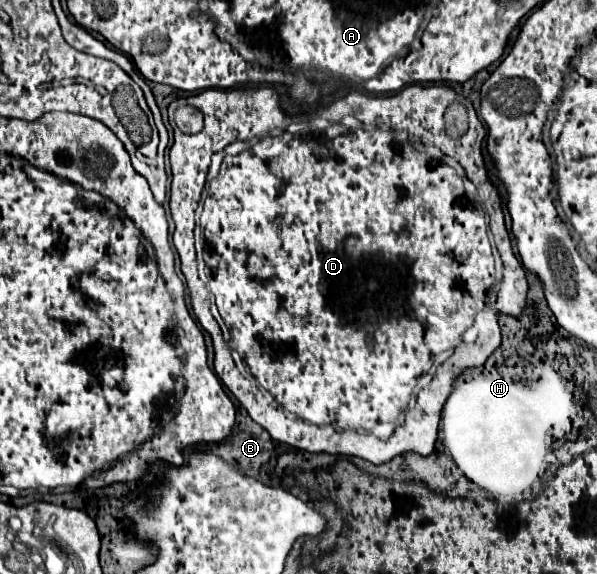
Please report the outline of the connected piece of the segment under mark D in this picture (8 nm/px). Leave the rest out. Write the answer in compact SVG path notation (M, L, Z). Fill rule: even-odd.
M408 85L408 87L404 87L404 89L402 89L402 91L398 91L398 93L394 93L394 95L386 95L386 97L378 97L378 95L366 95L366 93L360 93L360 91L352 91L352 93L348 93L348 95L346 95L346 97L342 97L342 99L336 99L336 101L332 101L332 103L330 103L330 107L324 107L324 109L318 109L318 111L314 111L314 115L318 115L318 117L324 117L324 119L328 119L328 121L332 121L332 125L330 125L330 127L326 127L326 129L312 129L312 127L310 127L310 125L308 125L308 127L304 127L304 131L302 131L302 133L290 133L290 131L286 131L286 128L287 128L287 127L288 127L288 126L289 126L289 124L290 124L290 123L291 123L291 122L292 122L292 117L291 117L291 116L289 116L289 115L286 115L286 113L284 113L284 111L282 111L282 109L280 109L280 97L278 97L278 93L276 93L276 91L274 91L274 89L270 89L270 87L260 87L260 89L208 89L208 91L202 91L202 93L198 93L198 95L192 95L192 97L186 97L186 99L176 99L176 101L174 101L174 103L170 103L170 107L168 107L168 115L170 115L170 123L172 123L172 127L174 127L174 145L172 145L172 149L170 149L170 165L172 165L172 191L170 191L170 215L172 215L172 219L174 219L174 223L176 223L176 231L174 231L174 239L172 239L172 241L174 241L174 247L176 247L176 251L178 251L178 255L180 255L180 269L182 269L182 273L184 273L184 277L186 277L186 285L188 285L188 291L190 291L190 297L192 297L192 309L194 309L194 313L196 313L196 317L198 317L198 321L200 321L200 325L202 325L202 327L204 327L204 329L206 329L206 331L208 331L208 333L210 333L210 335L212 335L212 341L214 341L214 351L216 351L216 359L214 359L214 369L216 369L216 375L218 375L218 377L220 377L220 379L222 379L222 381L224 381L224 385L226 385L226 387L228 387L228 389L230 389L230 393L232 393L232 395L234 395L234 397L236 397L236 399L238 399L238 401L240 401L240 403L242 403L242 405L244 405L244 409L246 409L246 411L248 411L248 415L250 415L250 417L252 417L252 419L254 419L254 421L256 421L256 423L258 423L258 425L262 425L262 427L264 427L264 429L266 429L266 431L268 431L268 433L270 433L270 435L272 435L272 439L276 439L276 441L280 441L280 443L288 443L288 445L292 445L292 447L296 447L296 449L304 449L304 451L310 451L310 453L330 453L330 455L337 455L337 456L339 456L339 455L340 455L340 456L343 456L343 457L350 457L350 456L355 456L355 457L362 457L362 459L366 459L366 461L370 461L370 463L374 463L374 465L380 465L380 463L386 463L386 461L390 461L390 459L392 459L392 457L396 457L396 455L400 455L400 453L404 453L404 451L416 451L416 453L420 453L420 455L430 455L430 453L432 453L432 451L434 451L434 443L436 443L436 435L438 435L438 423L440 423L440 411L442 411L442 407L444 407L444 403L446 403L446 399L448 399L448 397L450 397L450 393L452 393L452 385L454 385L454 381L456 381L456 379L458 379L458 377L460 377L460 375L462 375L462 373L464 373L464 371L466 371L466 369L470 369L470 367L480 367L480 365L484 365L484 363L486 363L486 359L488 359L488 357L490 357L490 355L492 355L492 353L494 353L494 351L496 351L496 349L498 349L498 347L500 347L500 325L498 325L498 317L500 317L500 315L512 315L512 317L520 317L520 315L522 315L522 311L524 311L524 307L526 307L526 295L528 295L528 281L526 281L526 269L524 269L524 267L522 267L522 263L520 263L520 261L518 261L518 259L516 259L516 255L514 255L514 251L512 251L512 241L510 241L510 235L508 235L508 231L506 231L506 225L504 225L504 213L502 213L502 199L500 199L500 193L498 193L498 189L496 189L496 185L494 185L494 183L492 183L492 181L490 181L490 179L488 179L488 177L486 177L486 173L488 173L488 171L486 171L486 165L484 165L484 161L482 161L482 141L484 141L484 137L486 137L486 129L484 129L484 125L482 125L482 121L480 121L480 119L478 119L478 117L476 117L476 111L474 111L474 109L472 109L472 105L470 105L470 103L468 103L468 101L464 101L464 103L466 103L466 107L468 107L468 115L470 115L470 129L468 129L468 131L466 131L466 133L464 133L464 135L462 135L462 137L452 137L452 136L450 136L450 135L448 135L448 133L447 133L447 131L446 131L446 125L445 125L445 130L444 130L444 127L442 127L442 121L444 121L444 111L446 111L446 107L448 107L448 105L450 105L450 103L452 103L452 101L458 101L458 99L460 99L460 95L456 95L456 93L454 93L454 89L452 89L452 87L446 87L446 85L428 85L428 87L424 87L424 85ZM178 105L194 105L194 107L196 107L196 109L200 109L200 111L202 111L202 115L204 115L204 129L202 129L202 131L200 131L200 133L196 133L196 135L184 135L184 133L182 133L182 131L180 131L180 129L178 129L178 127L176 127L176 125L174 125L174 109L176 109L176 107L178 107ZM344 115L354 115L354 117L358 117L358 119L360 119L360 123L364 123L364 125L372 125L372 127L374 127L374 129L364 129L364 127L358 127L358 129L354 129L354 131L350 131L350 129L346 129L346 127L344 127L344 125L342 125L342 123L336 123L336 121L340 121L340 119L342 119L342 117L344 117ZM378 125L390 125L390 127L394 127L394 129L408 129L408 131L410 131L410 135L412 135L412 143L418 143L418 141L420 141L420 143L424 143L424 145L440 145L440 146L437 146L437 147L439 147L439 148L440 148L440 149L441 149L441 150L442 150L442 151L443 151L443 153L450 153L450 155L452 155L452 157L454 157L454 159L456 159L456 161L458 161L458 163L460 163L460 165L462 165L462 167L464 167L464 169L466 169L466 177L468 177L468 179L470 179L470 181L472 181L472 183L474 183L474 185L476 185L476 187L478 187L478 193L480 193L480 197L482 197L482 203L484 203L484 205L486 205L486 211L488 211L488 217L490 217L490 231L492 231L492 235L494 235L494 239L496 239L496 245L498 245L498 250L497 250L497 247L496 247L496 245L495 245L495 242L494 242L494 240L493 240L493 237L490 237L490 238L491 238L491 245L492 245L492 247L490 247L490 241L488 241L488 231L486 231L486 219L484 219L484 211L482 211L482 209L480 209L480 205L476 205L476 203L472 203L472 201L470 201L470 199L468 199L468 197L466 197L466 191L464 191L464 181L462 181L462 177L460 177L460 175L458 175L458 173L456 173L456 171L454 171L454 169L452 169L452 167L450 167L450 165L446 165L446 163L436 163L436 161L434 161L434 159L432 159L432 157L428 157L428 155L426 155L426 153L422 153L422 151L416 151L416 149L414 149L414 145L412 145L412 143L410 143L410 141L408 141L408 143L396 143L396 141L394 141L394 139L392 139L392 133L390 133L390 131L382 131L382 129L378 129ZM274 127L278 127L278 129L281 129L281 130L282 130L282 133L280 133L280 135L270 135L270 131L271 131L271 130L273 130L273 129L274 129ZM252 137L258 137L258 143L254 143L254 145L250 145L250 147L248 147L248 149L244 149L244 151L242 151L242 153L238 153L238 155L226 155L226 157L224 157L224 161L222 161L222 165L220 165L220 173L218 173L218 175L216 175L216 177L214 177L214 179L212 179L212 181L210 181L210 182L209 182L209 189L208 189L208 191L206 191L206 190L205 190L205 185L206 185L206 182L207 182L207 176L208 176L208 170L209 170L209 167L210 167L210 164L211 164L211 158L212 158L212 155L214 155L214 153L218 153L218 151L222 151L222 149L224 149L224 147L226 147L226 145L230 145L230 143L232 143L232 141L236 141L236 139L252 139ZM194 221L195 221L195 222L196 222L196 226L197 226L197 225L198 225L198 224L199 224L199 225L202 225L202 231L203 231L203 229L204 229L204 233L203 233L203 234L202 234L202 237L195 237L195 233L194 233L194 231L195 231L195 228L196 228L196 226L194 226ZM380 265L384 265L384 273L378 273L378 269L380 269ZM376 273L378 273L378 295L380 295L380 299L382 299L382 303L364 303L364 305L370 305L370 307L366 307L366 313L368 313L368 315L366 315L366 317L364 317L364 323L360 323L360 319L362 319L362 317L358 317L358 313L360 313L360 311L358 311L358 309L362 309L362 305L360 305L360 307L356 307L356 305L352 305L352 301L356 301L356 297L364 297L364 293L368 293L368 289L372 289L372 277L376 277ZM496 276L497 276L497 277L498 277L498 279L499 279L499 278L500 278L500 277L501 277L501 276L502 276L502 281L500 281L500 293L498 293L498 299L496 299L496 303L494 303L494 305L490 305L490 307L485 307L485 308L484 308L484 305L486 305L486 295L488 295L488 291L490 291L490 287L492 287L492 285L494 285L494 283L496 283ZM470 327L472 327L472 328L474 328L474 330L475 330L475 331L476 331L476 333L477 333L477 338L476 338L476 343L465 343L465 340L464 340L464 342L463 342L463 343L462 343L462 333L463 333L463 334L467 334L467 333L468 333L468 332L469 332L469 330L467 330L467 331L466 331L466 329L470 329ZM448 349L452 349L452 354L453 354L453 353L454 353L454 355L452 355L452 357L448 357L448 358L447 358L447 359L446 359L446 360L445 360L445 361L444 361L444 363L442 363L442 367L438 367L438 371L435 371L435 373L436 373L436 377L434 377L434 376L435 376L435 373L434 373L434 374L433 374L433 377L432 377L432 376L431 376L431 374L430 374L430 369L431 369L431 368L430 368L430 367L432 367L432 363L434 363L434 359L436 359L436 357L438 357L438 355L440 355L440 353L442 353L442 351L448 351ZM234 353L236 353L236 354L238 354L238 355L240 355L240 357L242 357L242 359L244 359L244 361L246 361L246 368L247 368L247 369L246 369L246 371L247 371L247 375L246 375L246 376L244 376L244 375L242 375L242 373L240 373L240 371L238 371L238 369L236 369L236 365L234 365L234 359L232 359L232 354L234 354ZM412 393L414 393L414 395L415 395L415 404L416 404L416 407L413 407L413 405L414 405L414 401L413 401L413 403L412 403L412 402L410 402L410 405L408 405L408 401L410 401L410 397L412 397Z

